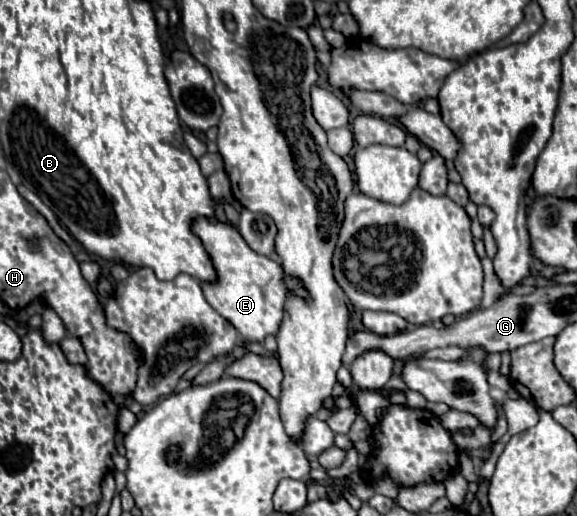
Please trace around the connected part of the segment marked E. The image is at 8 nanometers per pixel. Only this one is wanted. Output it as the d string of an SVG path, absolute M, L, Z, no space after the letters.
M196 217L192 221L194 235L202 241L214 271L214 281L202 281L202 291L208 303L226 317L246 341L264 341L266 335L276 335L282 321L282 307L288 289L306 297L306 291L296 279L282 273L282 267L272 259L252 251L238 229L226 221L210 221L208 217Z

